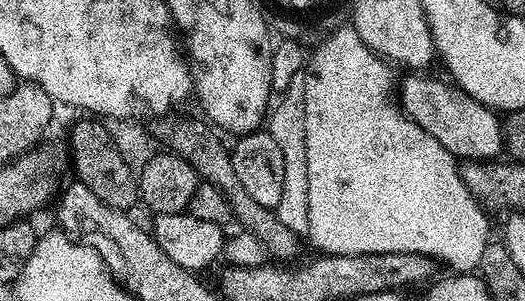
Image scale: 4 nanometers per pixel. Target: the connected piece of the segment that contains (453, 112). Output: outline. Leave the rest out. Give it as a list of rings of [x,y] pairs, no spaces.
[[[409,75],[402,85],[400,82],[401,112],[419,127],[423,127],[427,135],[435,135],[435,139],[439,139],[439,143],[443,143],[443,147],[447,147],[453,157],[471,161],[500,158],[497,156],[502,156],[505,143],[502,118],[474,97],[462,93],[456,84],[447,85],[437,77],[421,76],[425,75]]]

